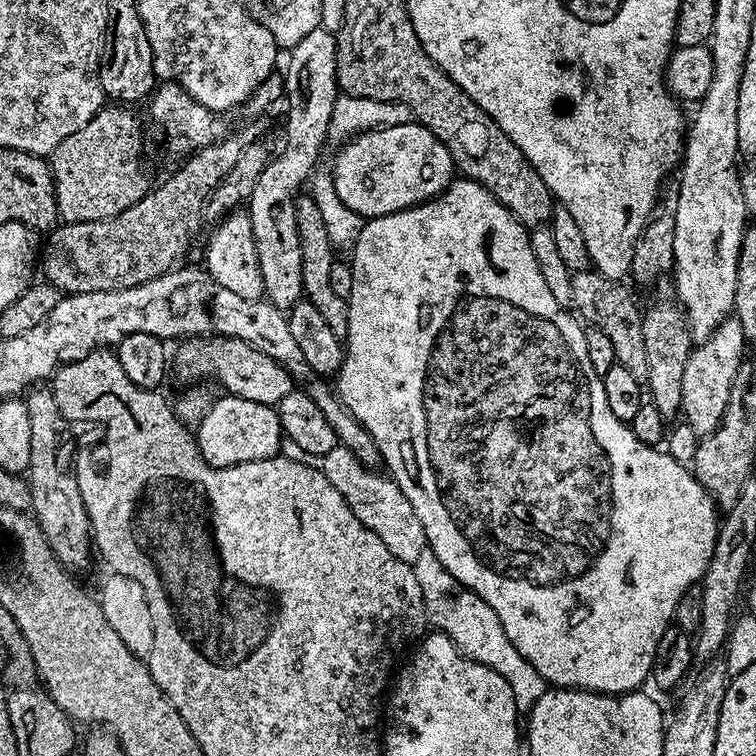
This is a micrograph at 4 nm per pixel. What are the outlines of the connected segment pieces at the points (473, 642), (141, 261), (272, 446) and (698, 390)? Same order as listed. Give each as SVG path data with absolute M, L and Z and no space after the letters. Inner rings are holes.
M431 548L422 550L422 554L418 554L418 562L411 566L414 578L418 578L418 586L422 586L422 602L426 606L429 625L450 638L450 642L454 642L456 649L467 660L490 666L490 670L502 674L514 694L517 713L527 714L534 702L542 698L546 691L546 681L538 674L538 670L534 670L534 666L530 666L530 662L526 662L526 658L522 658L522 654L518 654L514 642L510 642L510 638L506 636L502 622L498 622L498 614L494 614L494 610L486 606L486 602L482 602L478 594L455 580L450 570L446 570L446 566L438 562Z
M252 118L237 132L229 131L223 140L199 148L183 161L173 176L153 187L134 206L122 214L94 222L61 223L47 233L38 256L43 279L62 294L94 290L126 290L150 282L164 272L171 272L205 223L204 207L208 196L234 170L238 154L257 143L267 130L267 119Z
M227 394L221 397L221 400L211 401L208 411L198 421L197 428L200 429L194 432L196 445L207 464L215 468L229 468L242 462L258 462L281 455L280 443L283 445L286 437L280 425L280 415L273 405Z
M729 318L723 320L716 327L710 334L710 338L699 341L686 358L686 370L682 374L682 406L680 410L683 423L691 426L697 436L708 436L714 430L718 430L722 416L726 414L726 404L730 402L730 386L734 386L734 374L738 374L741 363L745 359L744 352L746 353L746 341L742 322L735 318Z

